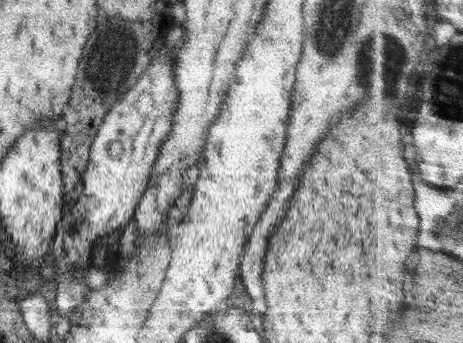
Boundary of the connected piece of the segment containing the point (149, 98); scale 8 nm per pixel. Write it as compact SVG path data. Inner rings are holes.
M174 24L168 30L157 58L151 59L137 84L113 104L95 135L80 184L81 196L71 212L57 224L52 242L51 250L58 264L59 281L55 304L59 317L68 316L70 320L74 308L84 303L86 294L92 291L82 280L82 274L89 266L89 256L95 240L125 227L134 218L139 199L148 189L159 147L167 140L173 124L178 93L175 90L172 50L182 44L184 36L183 24Z

